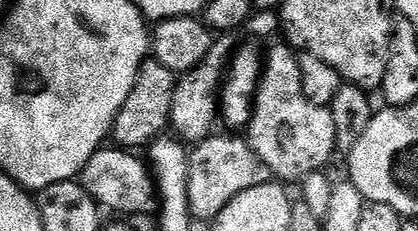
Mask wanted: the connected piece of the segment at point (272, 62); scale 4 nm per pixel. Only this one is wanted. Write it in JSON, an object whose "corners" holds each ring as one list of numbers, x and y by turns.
{"corners":[[285,43,274,45,264,57,264,68,257,82,254,109,244,130,252,151,279,182,301,182,303,177,325,170,330,156,336,153,336,123,332,123,329,108,308,103,304,83,300,83,298,53]]}

